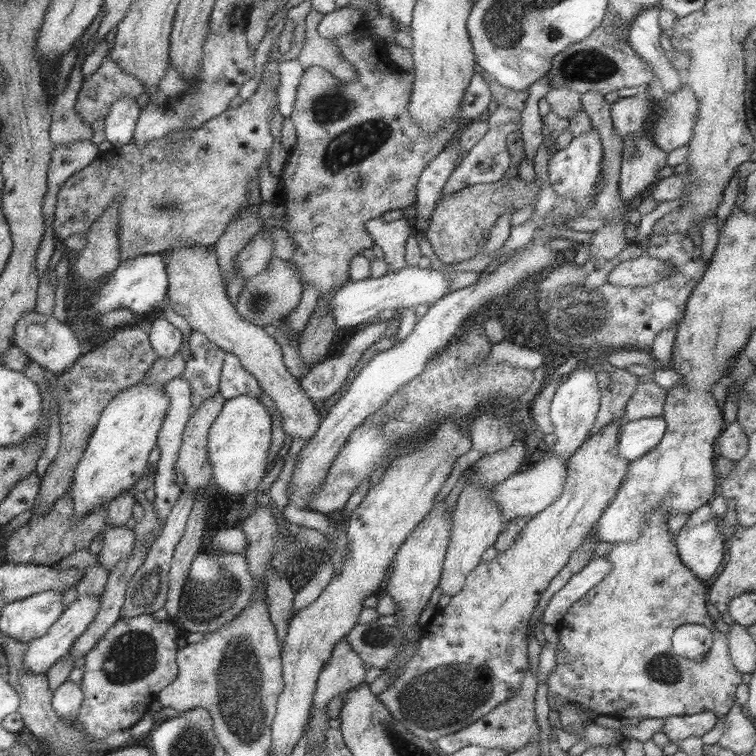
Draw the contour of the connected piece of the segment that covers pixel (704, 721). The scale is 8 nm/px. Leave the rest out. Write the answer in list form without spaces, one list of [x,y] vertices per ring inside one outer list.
[[[707,709],[705,712],[683,716],[667,716],[663,718],[661,732],[667,736],[669,741],[675,743],[687,736],[703,736],[713,728],[717,716]]]

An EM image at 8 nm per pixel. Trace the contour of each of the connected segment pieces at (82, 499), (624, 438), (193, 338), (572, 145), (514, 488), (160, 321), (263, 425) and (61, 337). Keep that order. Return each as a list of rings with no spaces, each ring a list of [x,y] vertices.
[[[142,381],[121,390],[106,404],[71,475],[71,484],[68,488],[72,502],[71,519],[79,519],[80,516],[92,512],[95,506],[108,503],[119,494],[119,490],[121,492],[128,490],[143,476],[148,465],[147,456],[149,456],[149,451],[156,447],[157,433],[167,413],[167,407],[169,407],[169,398],[165,396],[163,385],[153,386]]]
[[[663,416],[641,418],[621,424],[621,431],[617,437],[617,454],[619,458],[625,458],[629,462],[641,458],[647,451],[651,450],[666,429]]]
[[[191,330],[188,337],[188,348],[190,350],[189,358],[184,362],[184,369],[181,376],[189,382],[191,388],[191,413],[205,400],[218,392],[218,382],[223,366],[223,357],[225,351],[213,342],[207,340],[200,332]]]
[[[591,126],[587,132],[572,137],[571,142],[547,160],[547,171],[551,189],[556,196],[561,198],[575,198],[575,204],[581,206],[583,211],[591,207],[591,198],[595,194],[596,183],[602,172],[602,146],[599,132],[595,126]]]
[[[551,455],[530,464],[515,474],[511,473],[509,477],[495,484],[491,491],[491,502],[497,506],[503,528],[505,528],[505,524],[514,522],[516,519],[542,512],[545,507],[555,501],[563,491],[565,475],[567,475],[567,460],[561,460],[561,458]]]
[[[163,317],[151,321],[148,340],[157,357],[171,358],[182,342],[181,332]]]
[[[239,394],[225,399],[207,433],[207,460],[213,487],[225,499],[255,490],[267,473],[267,454],[271,442],[271,415],[259,399]]]
[[[32,311],[17,321],[13,330],[13,344],[23,350],[31,360],[56,376],[65,372],[69,366],[73,366],[75,360],[85,350],[69,323],[56,320],[52,314],[49,317],[41,317]]]

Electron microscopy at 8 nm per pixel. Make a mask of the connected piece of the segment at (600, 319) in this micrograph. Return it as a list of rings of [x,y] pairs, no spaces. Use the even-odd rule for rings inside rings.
[[[679,232],[651,234],[643,246],[629,242],[609,260],[589,258],[582,266],[561,261],[558,268],[536,283],[536,306],[549,328],[549,338],[555,342],[581,348],[650,350],[653,338],[661,330],[675,327],[680,322],[685,301],[705,273],[707,263],[709,260],[701,257],[701,248],[688,236]],[[643,250],[651,258],[671,262],[671,276],[644,287],[613,286],[607,282],[608,273],[616,264],[637,258]]]

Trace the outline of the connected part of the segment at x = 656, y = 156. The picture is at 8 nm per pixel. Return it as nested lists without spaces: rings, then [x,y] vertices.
[[[635,133],[622,141],[619,176],[619,201],[630,204],[648,186],[657,182],[657,173],[666,165],[667,153],[651,141],[651,135]]]

